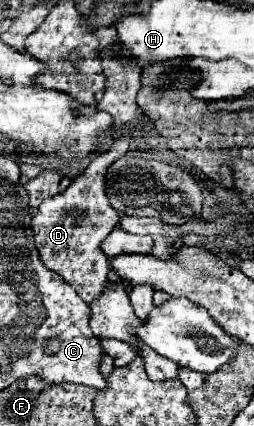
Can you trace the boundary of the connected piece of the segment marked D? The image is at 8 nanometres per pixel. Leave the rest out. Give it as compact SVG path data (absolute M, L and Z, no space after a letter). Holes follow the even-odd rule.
M123 136L121 140L117 140L117 144L113 144L111 150L101 152L97 158L93 158L93 162L85 168L85 172L79 174L65 192L45 200L31 222L41 262L49 270L57 272L67 284L71 284L73 290L87 304L93 302L105 288L109 266L105 262L107 256L101 252L99 244L111 234L111 230L119 222L119 214L109 204L109 198L105 194L105 174L107 168L127 152L129 152L129 138ZM73 208L77 208L77 212L73 212Z

